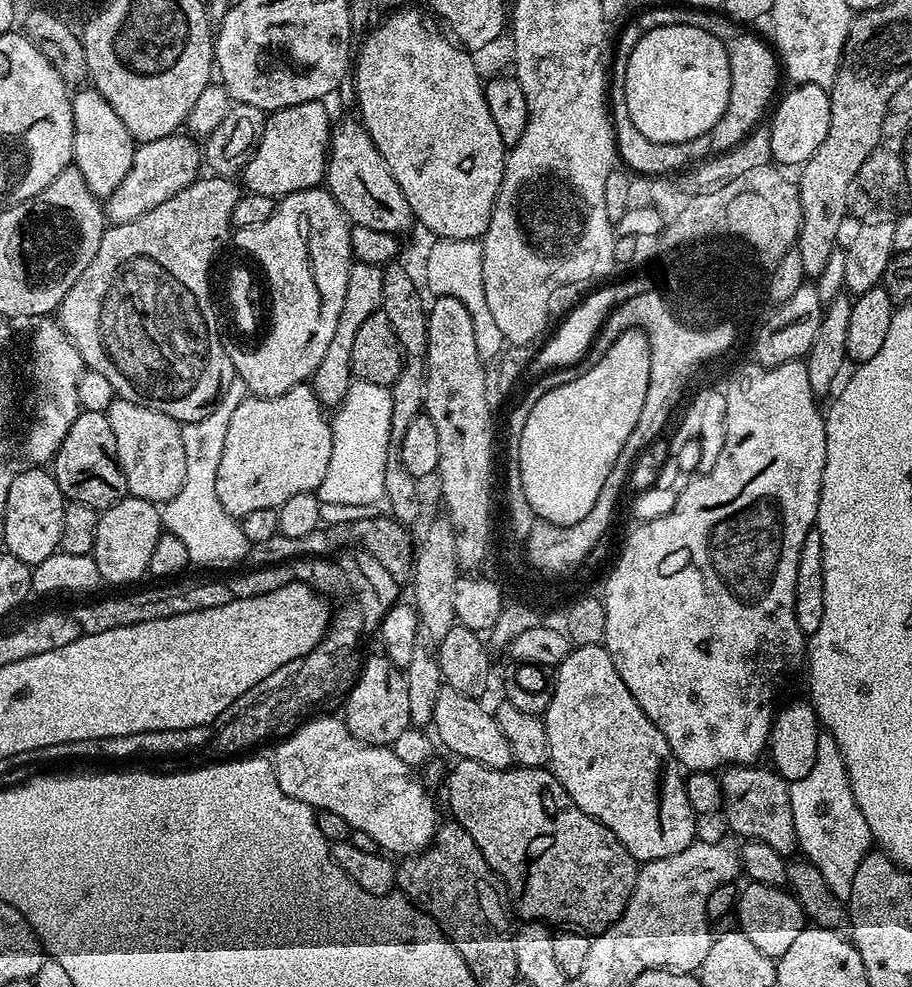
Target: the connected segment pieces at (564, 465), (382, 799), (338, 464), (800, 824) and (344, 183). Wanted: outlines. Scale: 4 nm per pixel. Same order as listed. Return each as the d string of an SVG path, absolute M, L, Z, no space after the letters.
M629 328L593 369L564 386L550 390L534 403L521 432L517 458L525 501L530 502L533 513L539 519L566 527L581 522L590 513L598 501L598 494L602 494L602 486L605 485L614 462L618 462L618 454L622 454L622 446L626 446L630 438L630 430L634 430L638 423L638 414L642 414L642 402L646 402L649 382L648 337L639 328Z
M320 714L315 718L303 723L290 736L285 736L275 745L276 756L271 757L272 767L276 770L276 777L278 778L278 786L282 786L282 790L290 798L298 798L302 802L306 802L312 809L321 808L322 810L331 810L334 814L339 814L341 818L346 818L349 829L361 832L364 836L369 836L373 840L377 849L383 850L385 853L393 854L397 852L397 857L403 858L411 856L413 852L421 852L422 849L427 848L436 837L436 830L438 827L438 819L436 820L436 804L432 801L430 793L424 789L424 784L415 776L417 774L406 762L398 758L391 746L374 746L373 744L363 744L358 742L358 738L354 738L348 733L347 726L344 725L343 719L332 716L324 716L328 714Z
M357 379L352 382L344 403L332 418L330 463L316 491L321 502L369 507L385 497L385 466L392 446L392 413L393 396L387 385Z
M821 731L818 754L810 774L806 774L806 778L791 781L788 789L799 851L810 863L818 866L822 878L826 878L826 886L830 886L840 900L847 902L854 886L854 874L858 874L858 866L862 866L862 858L868 855L874 841L870 826L866 826L866 818L862 818L858 802L854 802L854 790L846 774L846 762L831 732Z
M337 119L333 123L332 139L328 141L326 187L353 225L370 226L393 234L401 234L413 227L410 202L406 202L406 194L402 194L398 182L394 182L394 174L390 174L378 146L374 146L359 119Z

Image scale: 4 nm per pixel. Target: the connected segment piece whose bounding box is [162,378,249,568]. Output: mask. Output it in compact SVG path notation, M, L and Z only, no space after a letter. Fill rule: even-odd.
M233 378L201 420L180 425L182 450L186 452L186 478L182 481L182 490L178 490L172 500L162 505L162 524L167 532L182 538L189 561L193 565L201 564L204 568L220 568L223 564L239 565L249 546L246 534L242 534L240 529L239 519L222 510L216 489L218 462L222 462L222 446L226 446L226 426L230 426L230 417L244 401L245 395L243 380Z

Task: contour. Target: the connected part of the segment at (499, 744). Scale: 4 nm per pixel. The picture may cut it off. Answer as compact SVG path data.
M445 687L441 690L438 694L438 702L434 702L431 722L431 727L436 728L435 735L439 743L444 743L453 752L453 757L461 760L482 762L491 768L513 767L510 742L506 742L506 734L502 734L502 726L498 726L495 715L489 709L487 712L480 703L479 699L464 696L461 692L455 692L453 688Z

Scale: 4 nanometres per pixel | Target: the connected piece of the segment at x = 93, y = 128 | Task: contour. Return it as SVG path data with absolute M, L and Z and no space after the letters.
M84 86L80 93L72 96L72 113L74 114L74 150L72 158L74 166L86 178L86 186L98 198L106 198L126 178L132 165L138 144L133 140L130 130L126 130L122 118L114 114L114 106L102 98L102 94L94 86Z

